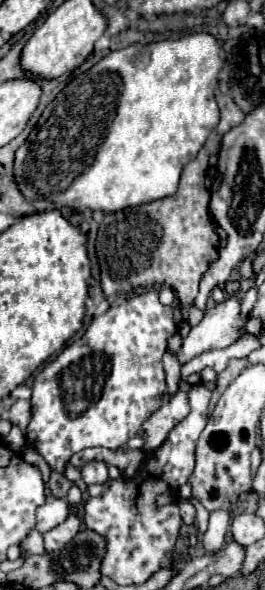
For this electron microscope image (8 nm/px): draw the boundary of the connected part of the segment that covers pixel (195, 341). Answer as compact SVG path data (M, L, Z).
M236 296L206 310L202 322L192 326L190 334L182 340L182 346L176 354L178 362L186 364L202 352L234 344L238 338L244 336L242 332L244 322L246 320L240 314L240 300Z

